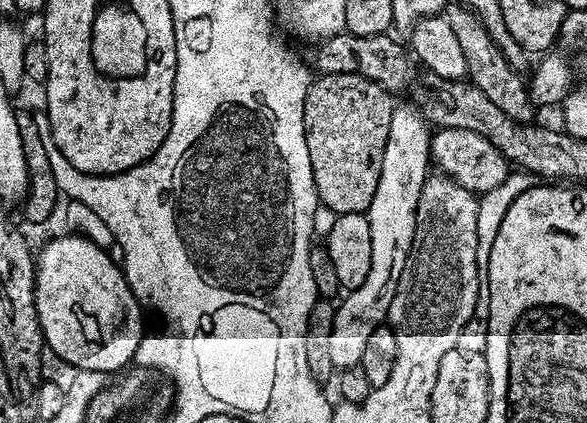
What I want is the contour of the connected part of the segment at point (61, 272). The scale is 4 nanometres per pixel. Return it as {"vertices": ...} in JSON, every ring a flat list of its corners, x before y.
{"vertices":[[70,236,53,238,37,253,35,302,43,340,80,371,118,374,136,360,135,352,145,332,144,314,108,250,87,237]]}

